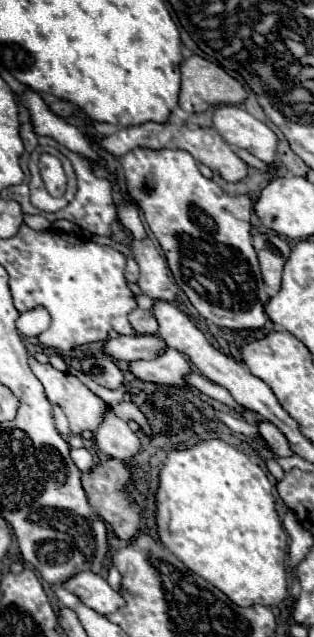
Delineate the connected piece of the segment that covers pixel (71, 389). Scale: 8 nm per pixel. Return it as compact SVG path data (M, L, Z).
M33 355L29 357L29 365L31 365L31 371L35 373L35 377L43 383L47 399L49 399L53 405L59 405L59 407L63 409L63 413L67 415L69 425L71 425L71 433L77 435L77 433L81 433L81 431L85 431L85 429L95 431L95 429L99 427L101 415L103 415L103 411L105 411L107 405L105 405L95 393L91 393L77 377L73 377L73 375L69 375L69 373L61 373L61 371L57 371L57 369L53 369L49 363L47 363L47 365L41 365Z

